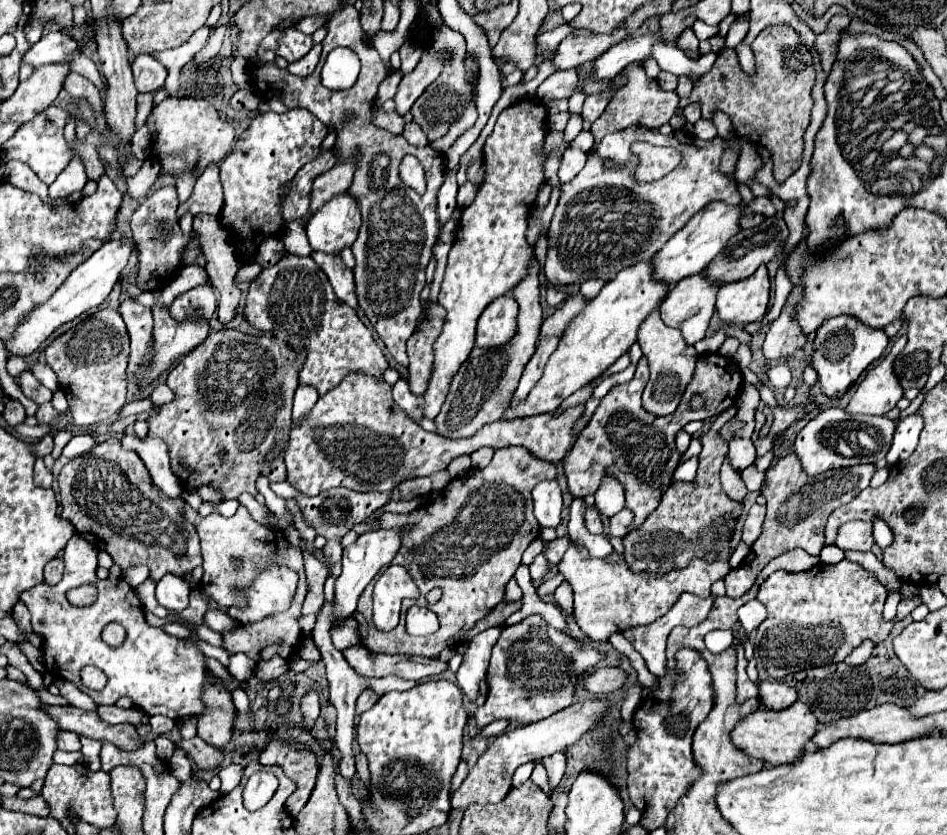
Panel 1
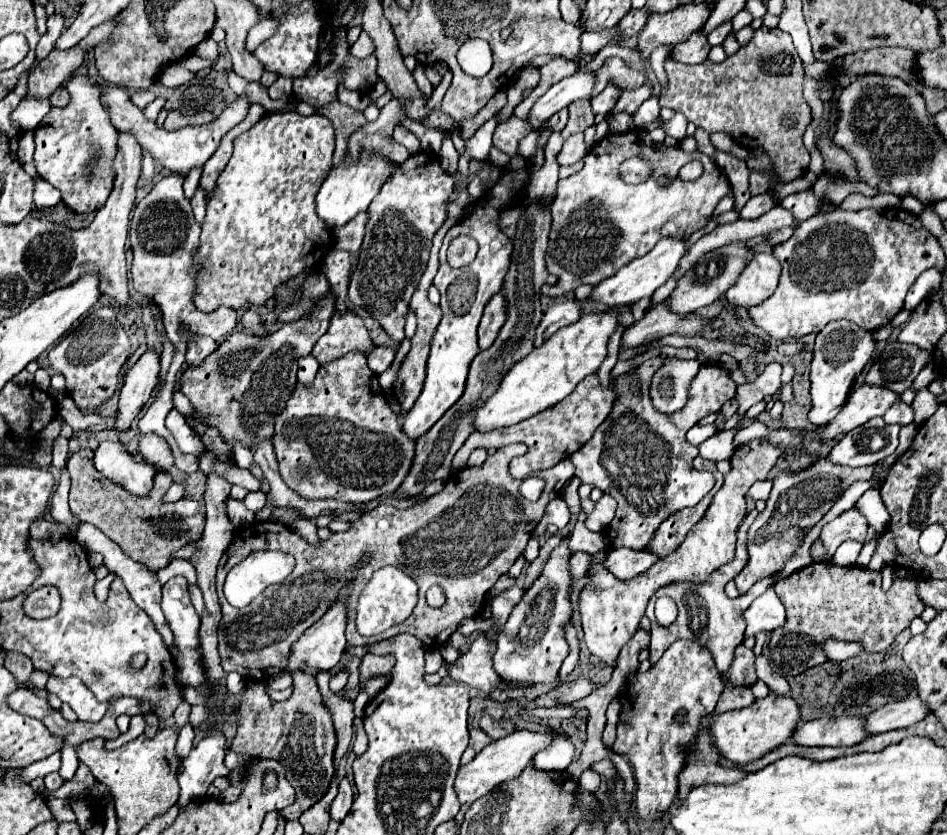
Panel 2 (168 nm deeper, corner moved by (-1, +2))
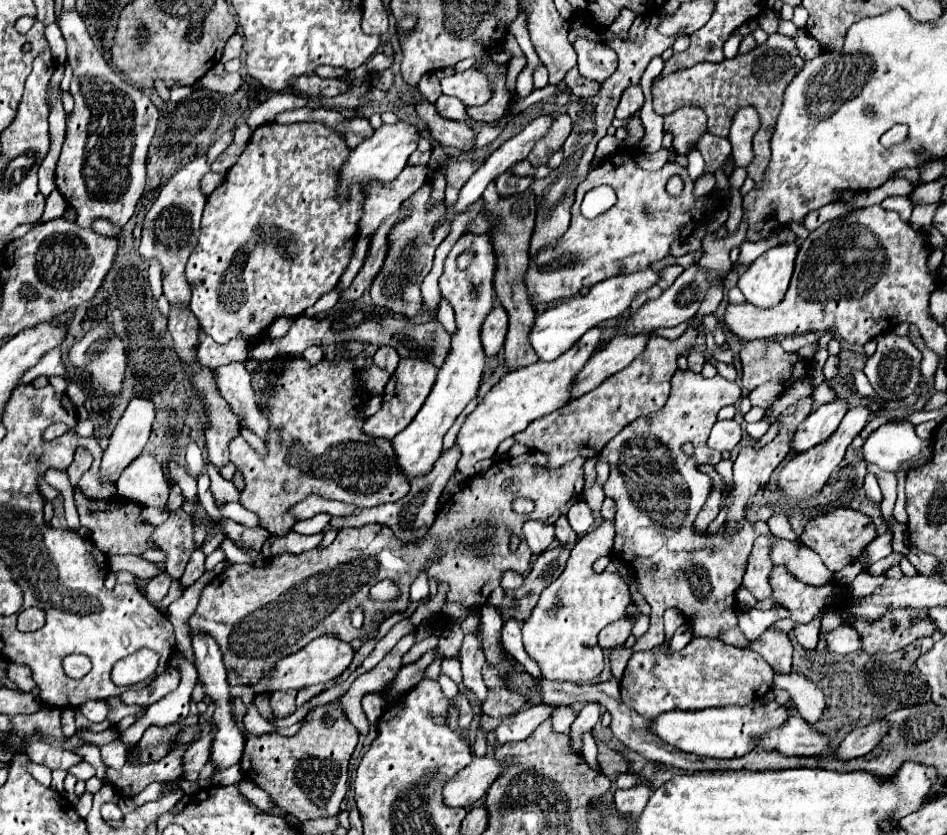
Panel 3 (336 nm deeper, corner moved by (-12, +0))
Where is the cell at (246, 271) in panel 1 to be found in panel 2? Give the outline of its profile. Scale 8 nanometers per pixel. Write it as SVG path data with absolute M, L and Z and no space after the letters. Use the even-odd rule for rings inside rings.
M177 174L167 176L155 184L155 188L137 204L137 208L133 212L131 226L129 226L129 240L131 240L131 250L133 250L133 274L131 274L133 286L137 292L151 298L161 308L167 336L171 338L171 342L175 344L175 350L177 350L173 364L169 368L169 374L167 374L167 384L159 390L157 400L151 404L151 408L139 420L139 432L141 434L157 432L159 436L167 438L173 448L175 466L185 472L195 472L199 468L197 464L193 464L197 458L189 456L189 454L181 454L175 440L171 438L169 430L165 428L165 416L173 408L173 402L171 402L173 386L177 382L177 372L181 370L181 366L185 362L185 350L187 350L185 338L179 336L177 328L179 328L179 324L185 324L191 328L191 332L207 334L213 340L221 342L227 334L233 332L233 328L237 324L237 312L231 308L227 310L223 306L217 308L215 312L201 312L201 310L197 310L197 306L193 302L193 298L197 294L197 278L199 278L197 276L199 268L195 266L195 254L193 254L199 248L199 224L193 218L191 204L189 204L189 200L185 200L181 186L183 186L183 180Z

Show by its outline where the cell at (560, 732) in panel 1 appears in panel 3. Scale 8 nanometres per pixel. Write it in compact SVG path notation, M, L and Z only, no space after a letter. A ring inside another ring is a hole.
M492 756L474 758L464 770L456 772L442 788L442 798L446 806L470 808L476 800L480 800L490 784L496 780L500 770L504 770L504 762L498 762Z

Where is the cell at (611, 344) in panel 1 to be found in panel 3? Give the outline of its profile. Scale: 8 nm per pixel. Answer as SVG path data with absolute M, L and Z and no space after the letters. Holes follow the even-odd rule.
M592 328L592 330L588 330L588 334L584 334L580 338L580 342L576 342L576 346L572 346L560 358L556 358L552 362L538 360L536 364L526 366L524 370L504 374L500 378L500 382L490 388L490 392L482 398L482 402L466 416L462 428L456 436L456 442L454 442L462 454L458 460L458 470L466 478L474 476L476 462L494 456L494 452L498 450L502 440L522 432L532 420L542 418L542 416L562 408L568 402L572 378L580 372L580 366L584 366L584 362L588 362L588 358L594 354L594 350L600 342L600 334L602 334L600 328Z

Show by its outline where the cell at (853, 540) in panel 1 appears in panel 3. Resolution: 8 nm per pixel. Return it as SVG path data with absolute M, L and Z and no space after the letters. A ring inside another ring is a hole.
M836 508L828 514L820 514L820 516L810 518L810 522L804 526L804 532L800 538L804 540L804 544L810 550L814 550L822 558L824 566L836 574L846 564L850 564L860 554L860 550L866 548L876 538L876 528L872 524L872 518L862 512Z

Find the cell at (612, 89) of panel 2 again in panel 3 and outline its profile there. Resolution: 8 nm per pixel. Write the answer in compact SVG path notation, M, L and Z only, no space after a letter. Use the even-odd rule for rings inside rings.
M628 86L620 98L620 104L616 108L616 118L630 118L636 114L644 104L644 94L640 86Z

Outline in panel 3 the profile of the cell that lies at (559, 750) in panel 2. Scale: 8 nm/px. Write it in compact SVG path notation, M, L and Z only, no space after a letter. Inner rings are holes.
M588 702L580 710L576 722L572 724L572 734L570 734L570 738L572 738L572 750L582 750L582 740L580 740L582 732L592 730L598 720L600 720L600 704L598 702Z

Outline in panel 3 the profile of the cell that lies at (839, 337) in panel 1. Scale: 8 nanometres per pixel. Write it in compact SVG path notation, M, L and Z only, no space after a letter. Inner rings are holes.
M834 400L830 404L820 406L796 428L796 434L792 438L792 450L796 454L802 454L814 448L816 444L824 442L826 438L830 438L836 432L846 412L848 412L848 406L844 400Z

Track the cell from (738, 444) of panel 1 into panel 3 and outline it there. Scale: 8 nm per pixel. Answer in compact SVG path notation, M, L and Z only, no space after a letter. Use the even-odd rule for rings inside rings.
M766 382L762 386L758 386L754 392L748 394L752 406L760 406L760 408L770 408L782 394L782 386L778 386L778 382Z

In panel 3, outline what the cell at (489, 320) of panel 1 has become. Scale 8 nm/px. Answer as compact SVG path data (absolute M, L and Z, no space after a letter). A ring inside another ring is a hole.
M494 306L492 312L486 316L486 320L482 324L482 330L480 330L482 348L484 348L484 354L488 358L496 356L502 350L506 330L508 330L508 314L502 306Z

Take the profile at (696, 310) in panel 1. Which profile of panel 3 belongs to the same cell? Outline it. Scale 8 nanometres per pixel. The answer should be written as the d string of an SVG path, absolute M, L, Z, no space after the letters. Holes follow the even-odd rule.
M620 334L620 336L612 338L576 374L572 390L570 390L570 400L576 400L582 394L598 388L608 376L626 368L640 352L644 352L646 342L648 342L648 334L638 334L638 336Z

